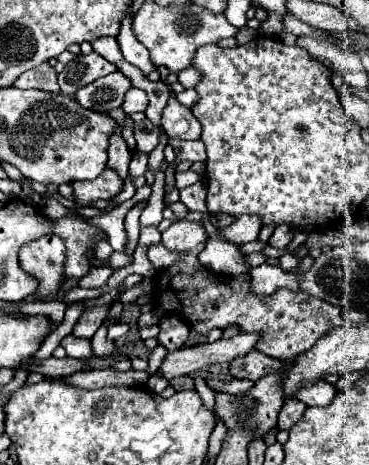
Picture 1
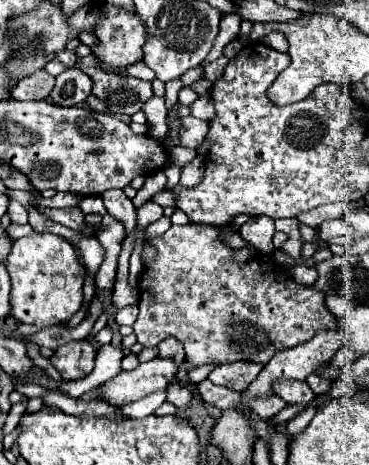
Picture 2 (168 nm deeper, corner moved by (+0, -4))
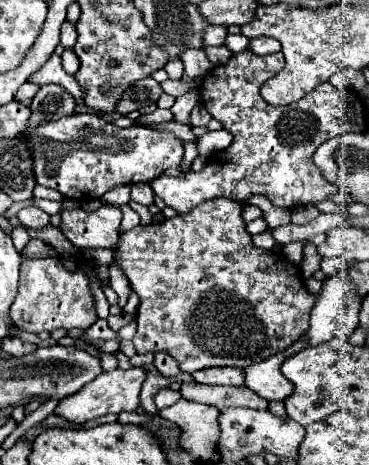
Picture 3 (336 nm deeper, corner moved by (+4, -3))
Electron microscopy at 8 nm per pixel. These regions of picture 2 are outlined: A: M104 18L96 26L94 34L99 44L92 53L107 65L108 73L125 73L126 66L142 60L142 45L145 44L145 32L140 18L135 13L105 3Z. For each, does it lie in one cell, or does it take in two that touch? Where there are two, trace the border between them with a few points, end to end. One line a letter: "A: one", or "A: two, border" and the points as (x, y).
A: one

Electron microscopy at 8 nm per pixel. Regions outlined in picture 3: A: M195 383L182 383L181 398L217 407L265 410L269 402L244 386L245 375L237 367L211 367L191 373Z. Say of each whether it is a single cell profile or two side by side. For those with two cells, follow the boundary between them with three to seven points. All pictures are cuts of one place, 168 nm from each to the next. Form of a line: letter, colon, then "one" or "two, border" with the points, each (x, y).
A: two, border (195, 383), (219, 384), (243, 385)

